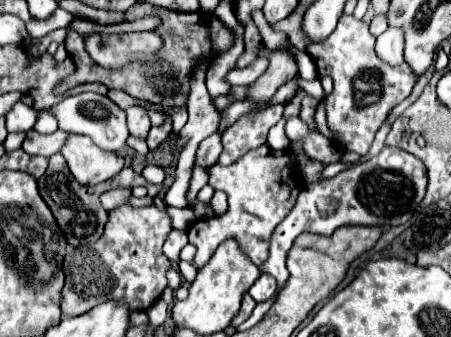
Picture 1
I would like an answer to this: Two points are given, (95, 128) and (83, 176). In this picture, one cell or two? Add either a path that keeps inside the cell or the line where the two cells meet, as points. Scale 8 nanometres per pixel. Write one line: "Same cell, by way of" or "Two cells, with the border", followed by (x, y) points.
Two cells, with the border (69, 135), (81, 134), (84, 136), (89, 136), (100, 148), (103, 148), (103, 151), (122, 153)

